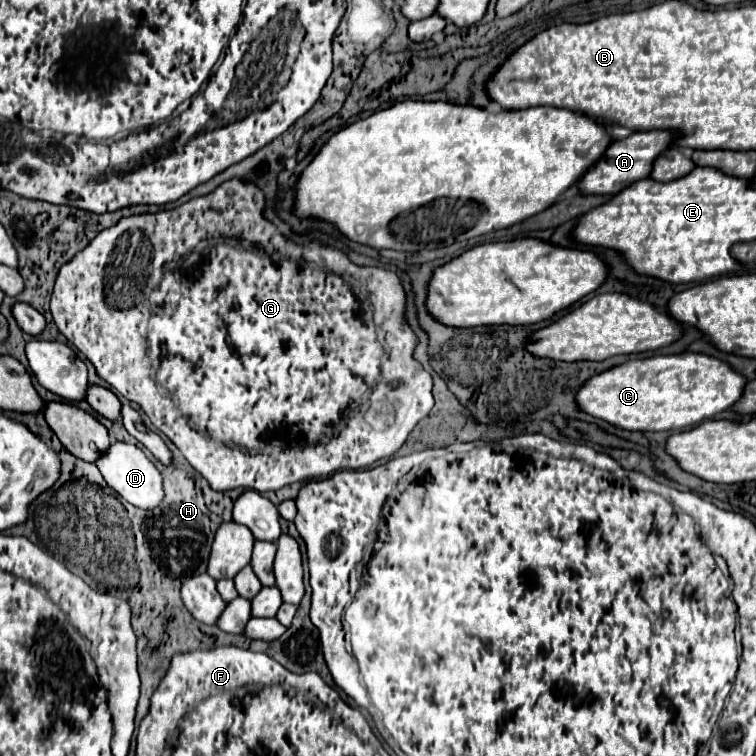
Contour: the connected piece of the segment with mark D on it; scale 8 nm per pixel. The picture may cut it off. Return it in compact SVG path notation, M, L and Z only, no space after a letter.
M110 443L110 447L94 461L96 467L100 469L104 481L120 495L124 497L130 505L140 507L140 509L152 509L156 507L162 499L164 499L164 491L162 491L162 477L158 473L158 469L154 467L154 463L144 455L142 449L138 449L136 445L130 443Z

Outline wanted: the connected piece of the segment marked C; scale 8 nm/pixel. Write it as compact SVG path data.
M700 353L654 355L626 361L590 377L576 391L580 411L624 431L672 431L694 427L732 407L746 379L728 363Z

